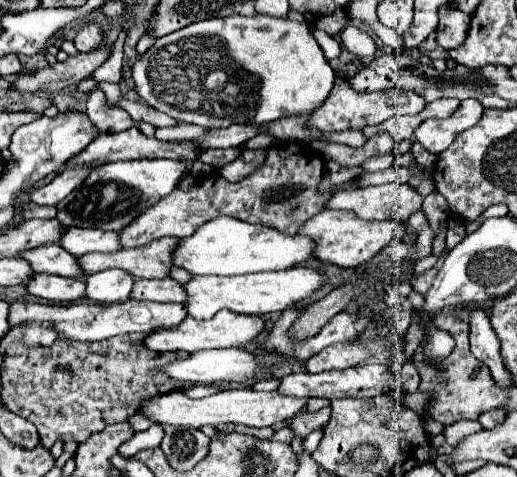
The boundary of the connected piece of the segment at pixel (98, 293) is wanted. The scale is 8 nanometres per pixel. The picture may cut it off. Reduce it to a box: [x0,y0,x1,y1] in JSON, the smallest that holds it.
[87,270,135,304]

